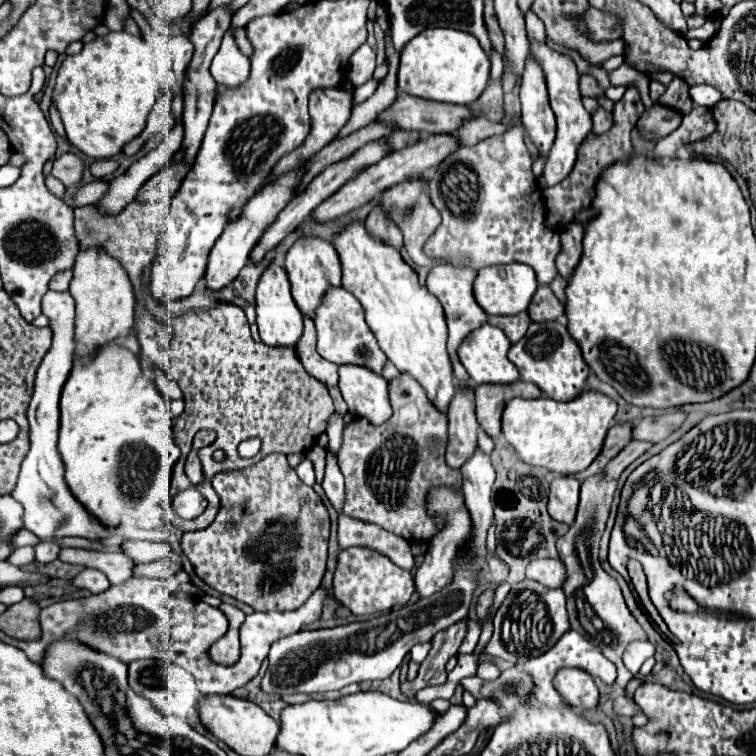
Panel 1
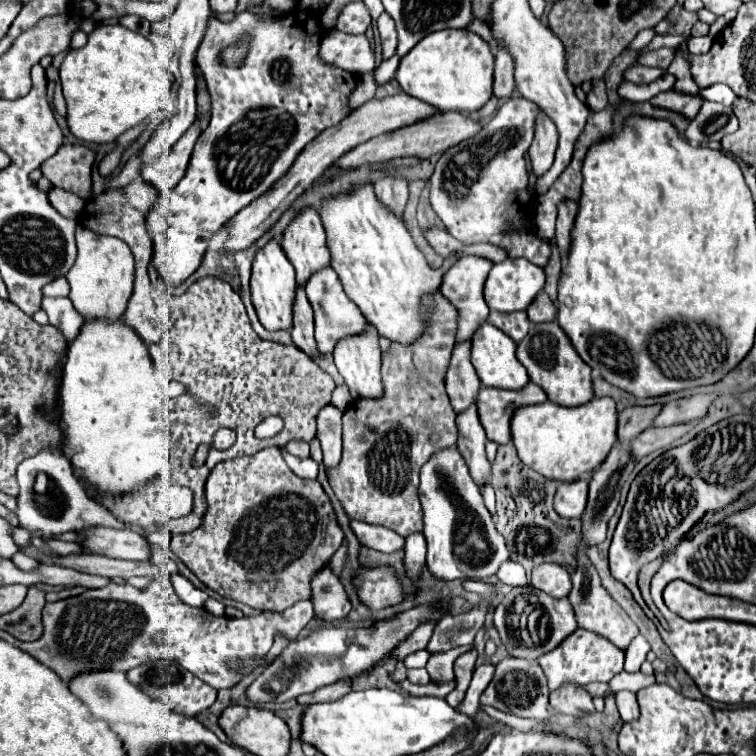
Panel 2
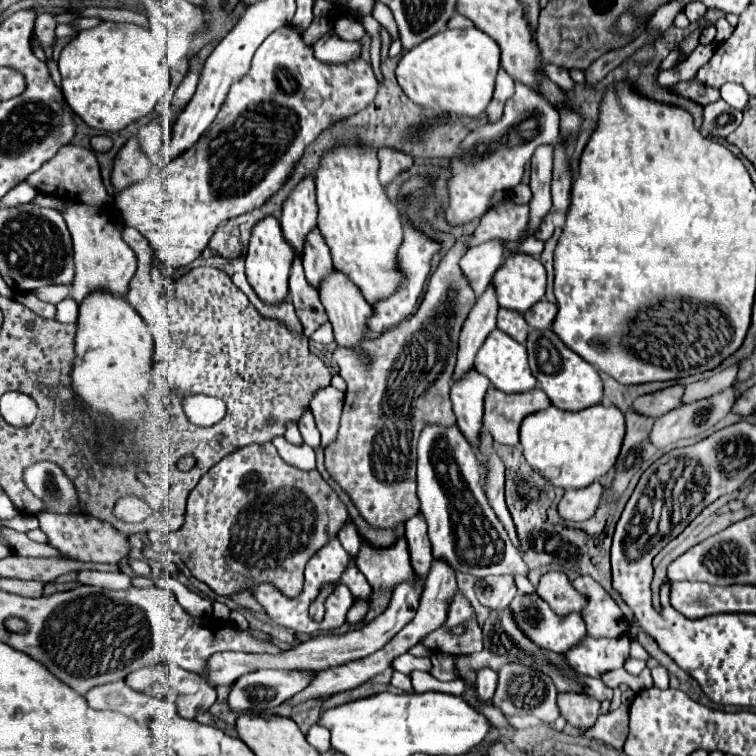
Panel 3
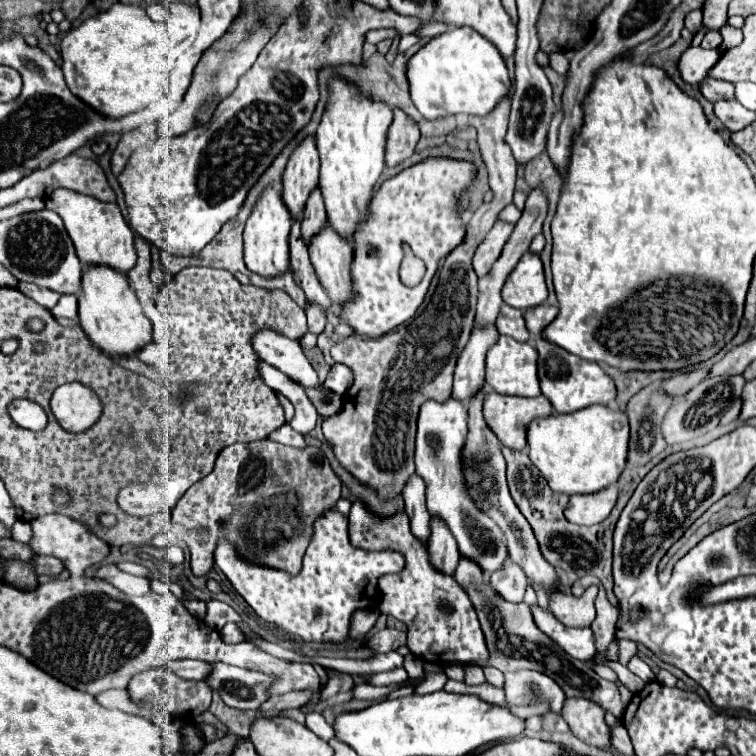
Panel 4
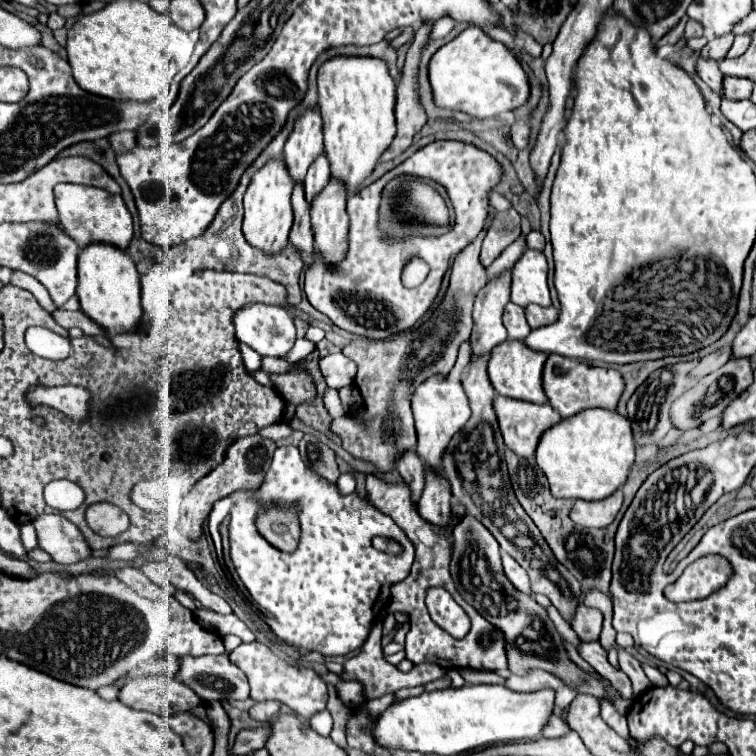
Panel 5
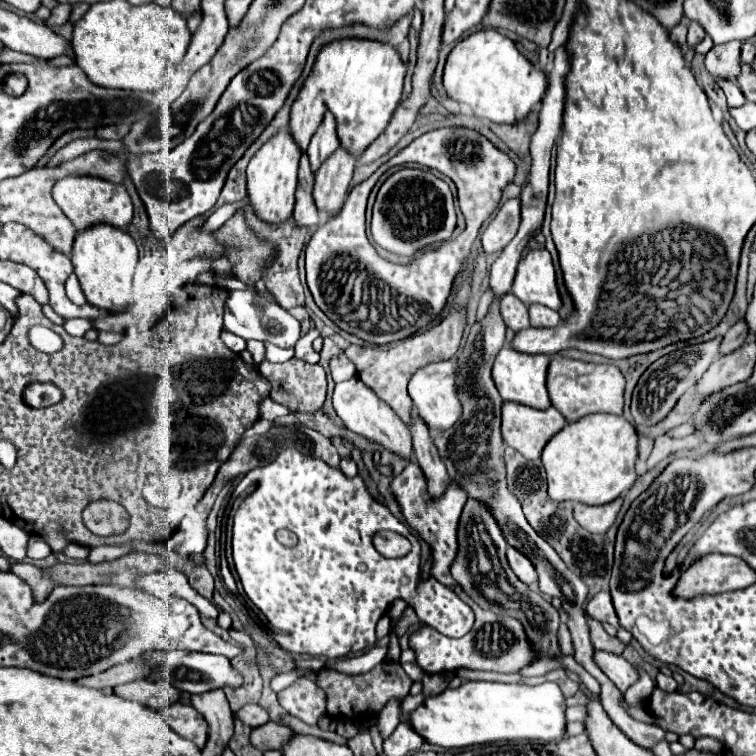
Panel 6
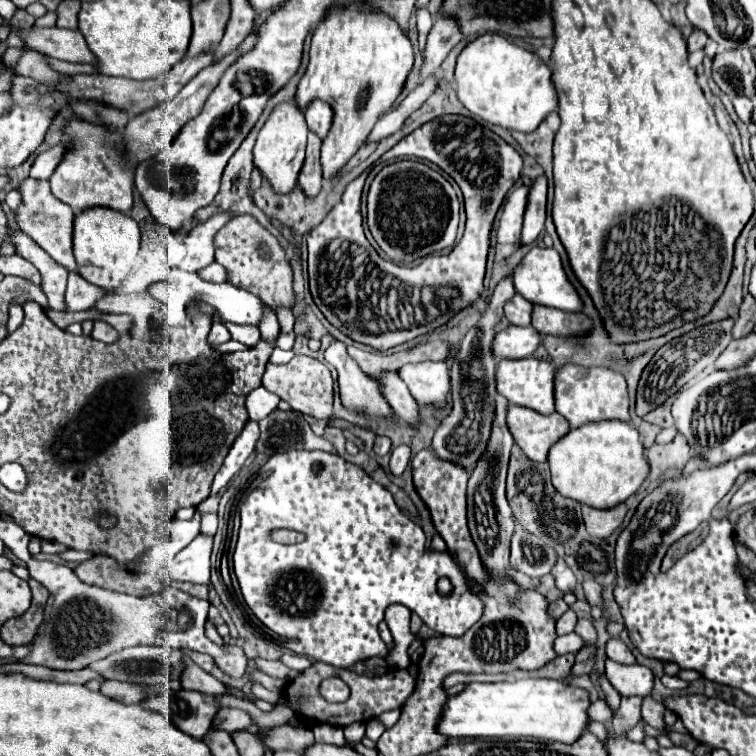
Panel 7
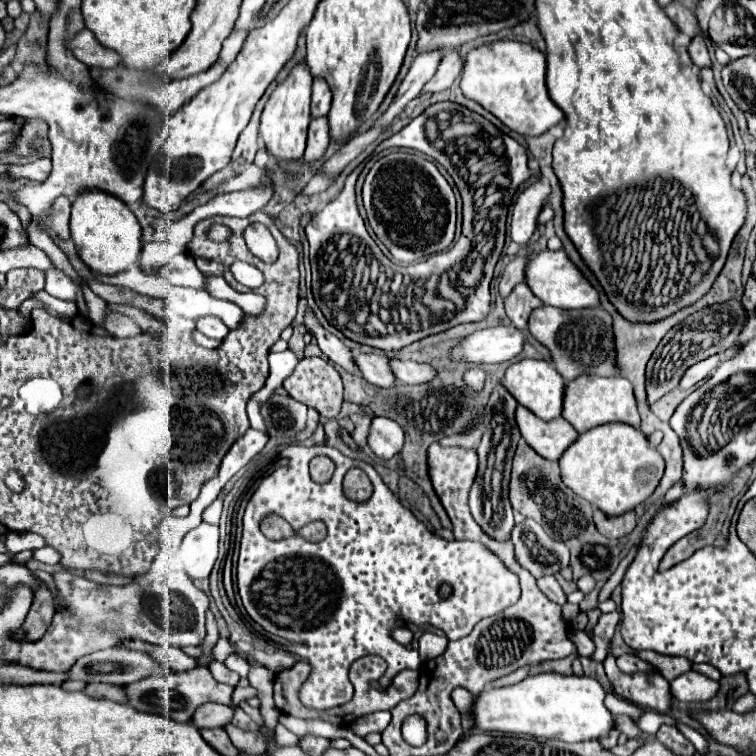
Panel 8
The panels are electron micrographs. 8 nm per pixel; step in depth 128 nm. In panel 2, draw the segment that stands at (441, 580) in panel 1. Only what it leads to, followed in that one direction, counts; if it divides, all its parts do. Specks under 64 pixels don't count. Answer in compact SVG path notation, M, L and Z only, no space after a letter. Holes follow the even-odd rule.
M456 446L436 452L436 456L424 464L420 472L420 504L424 510L424 538L428 544L426 568L436 580L482 580L496 574L498 566L510 558L506 542L498 534Z

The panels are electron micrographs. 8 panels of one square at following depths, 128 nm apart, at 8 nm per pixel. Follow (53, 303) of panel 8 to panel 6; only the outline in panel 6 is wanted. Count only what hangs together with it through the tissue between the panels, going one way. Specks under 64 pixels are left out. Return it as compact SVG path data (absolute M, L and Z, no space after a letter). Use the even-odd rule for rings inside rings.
M72 274L70 278L68 278L68 282L66 282L66 294L68 294L68 298L76 304L76 306L82 306L84 302L86 302L86 298L84 298L84 292L82 292L82 288L80 288L80 284L78 284L78 278Z

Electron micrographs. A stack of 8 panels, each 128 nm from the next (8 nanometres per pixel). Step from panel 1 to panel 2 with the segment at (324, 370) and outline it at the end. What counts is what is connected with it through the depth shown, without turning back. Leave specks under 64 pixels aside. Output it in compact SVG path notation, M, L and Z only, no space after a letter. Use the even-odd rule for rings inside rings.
M296 288L296 302L294 302L294 328L292 328L292 342L310 358L318 358L318 348L314 340L314 316L312 306L306 300L306 292Z

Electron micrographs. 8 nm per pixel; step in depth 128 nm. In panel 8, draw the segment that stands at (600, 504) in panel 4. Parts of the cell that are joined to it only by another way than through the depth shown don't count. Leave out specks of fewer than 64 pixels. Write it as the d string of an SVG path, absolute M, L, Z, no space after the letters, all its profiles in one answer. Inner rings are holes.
M594 510L594 524L600 534L608 538L622 538L636 526L636 514L624 512L624 516L606 516L600 510Z

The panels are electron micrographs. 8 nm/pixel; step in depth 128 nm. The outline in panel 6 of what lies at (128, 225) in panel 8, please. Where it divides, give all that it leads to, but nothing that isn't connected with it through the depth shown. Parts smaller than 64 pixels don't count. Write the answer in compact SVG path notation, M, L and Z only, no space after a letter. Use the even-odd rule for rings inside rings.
M108 224L88 228L88 232L84 230L76 236L70 256L74 264L74 274L78 276L78 282L82 286L88 304L108 314L128 310L132 302L132 276L138 262L138 248L126 230Z

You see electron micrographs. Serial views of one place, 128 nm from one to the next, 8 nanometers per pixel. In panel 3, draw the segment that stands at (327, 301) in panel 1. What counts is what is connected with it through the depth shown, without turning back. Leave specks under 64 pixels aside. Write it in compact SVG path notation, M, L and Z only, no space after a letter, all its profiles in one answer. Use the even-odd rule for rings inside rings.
M314 230L306 240L302 264L304 264L306 280L314 288L320 288L322 280L334 272L334 266L332 266L332 260L330 260L330 250L324 244L324 238L318 230ZM324 322L312 336L310 336L312 342L318 342L318 344L330 344L334 340L334 334L332 334L332 326L328 322Z

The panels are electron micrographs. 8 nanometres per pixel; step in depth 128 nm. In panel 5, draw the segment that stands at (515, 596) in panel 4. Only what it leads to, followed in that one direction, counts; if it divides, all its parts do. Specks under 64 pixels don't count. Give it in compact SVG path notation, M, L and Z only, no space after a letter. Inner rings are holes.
M502 552L502 568L504 574L508 576L508 580L512 582L512 586L524 594L532 594L530 590L530 580L528 574L524 572L524 568L520 568L520 564L516 564L516 560L512 560L512 556L508 556L506 552Z

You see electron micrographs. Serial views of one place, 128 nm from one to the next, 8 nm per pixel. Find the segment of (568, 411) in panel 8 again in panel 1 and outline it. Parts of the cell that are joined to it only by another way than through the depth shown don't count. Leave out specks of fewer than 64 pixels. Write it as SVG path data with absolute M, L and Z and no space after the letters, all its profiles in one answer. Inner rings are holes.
M532 322L526 336L518 340L516 344L512 344L508 358L520 370L522 380L536 384L542 390L542 394L552 400L568 402L584 390L588 366L582 358L580 346L568 334L562 322L546 322L546 324Z

